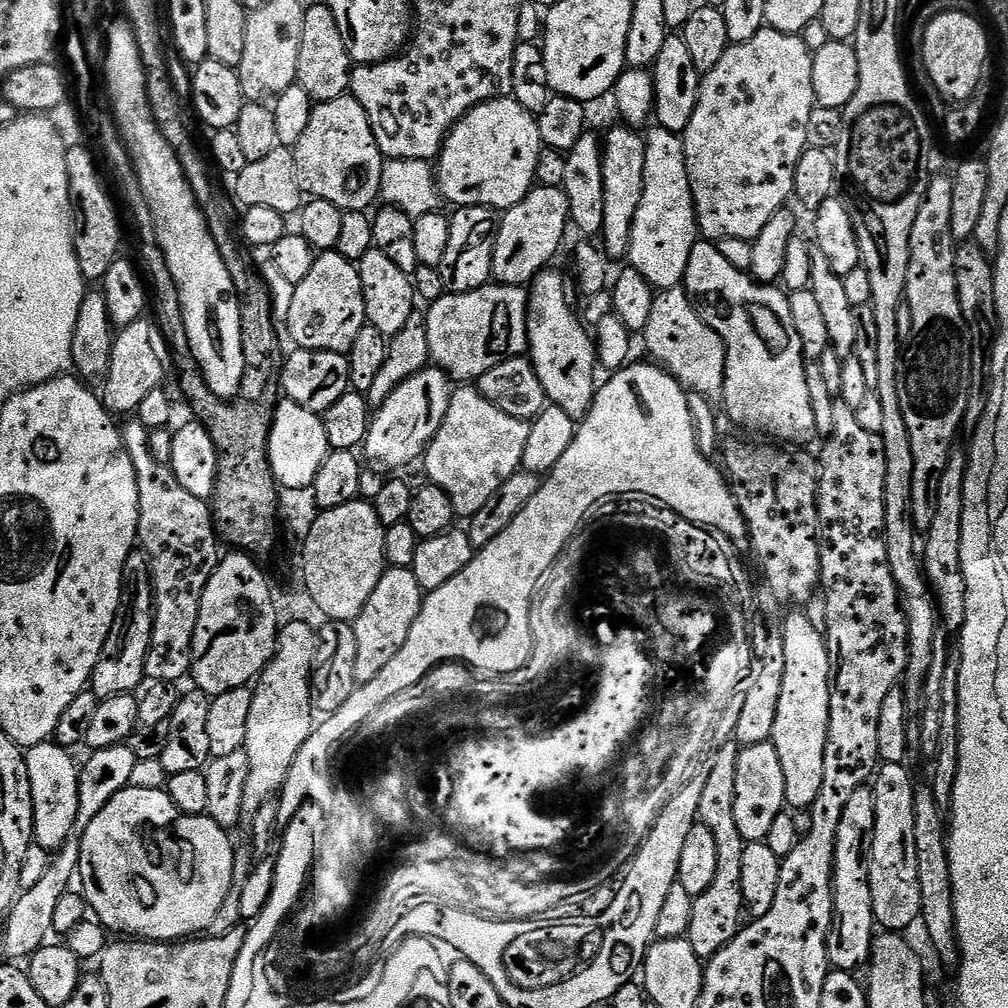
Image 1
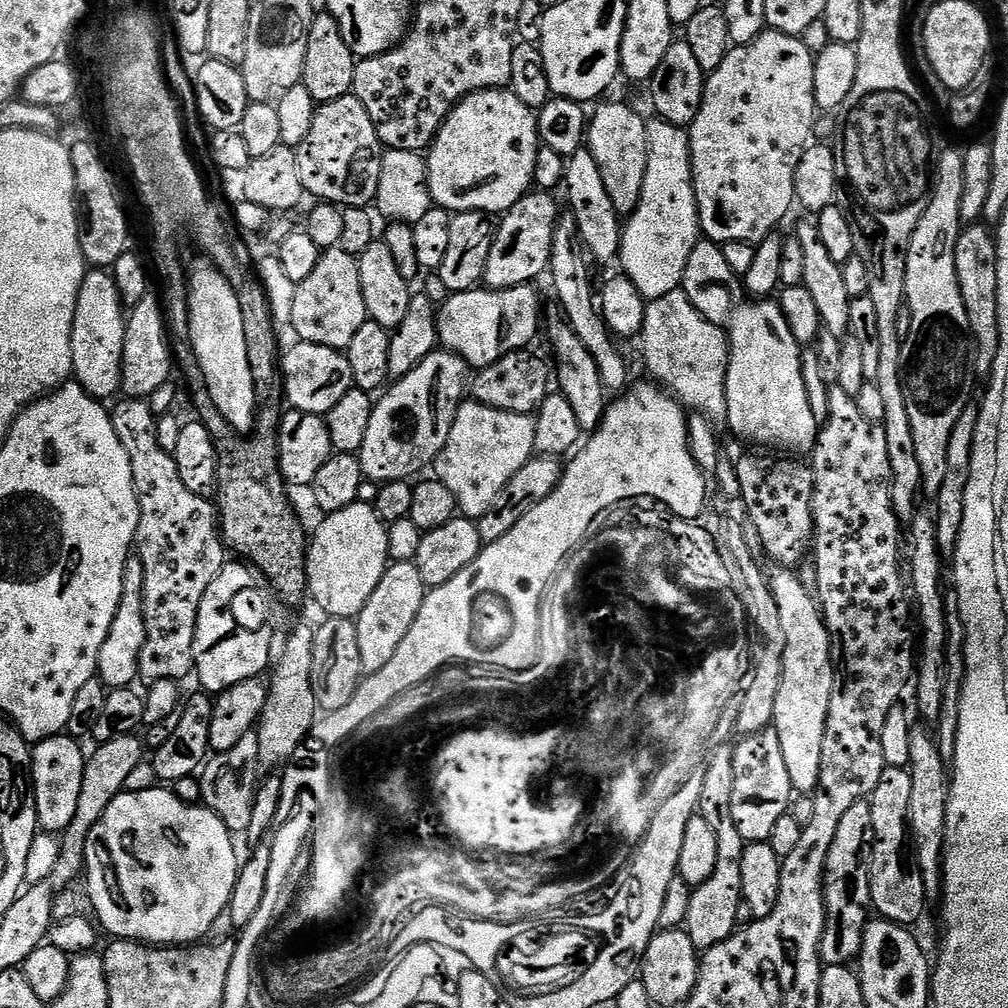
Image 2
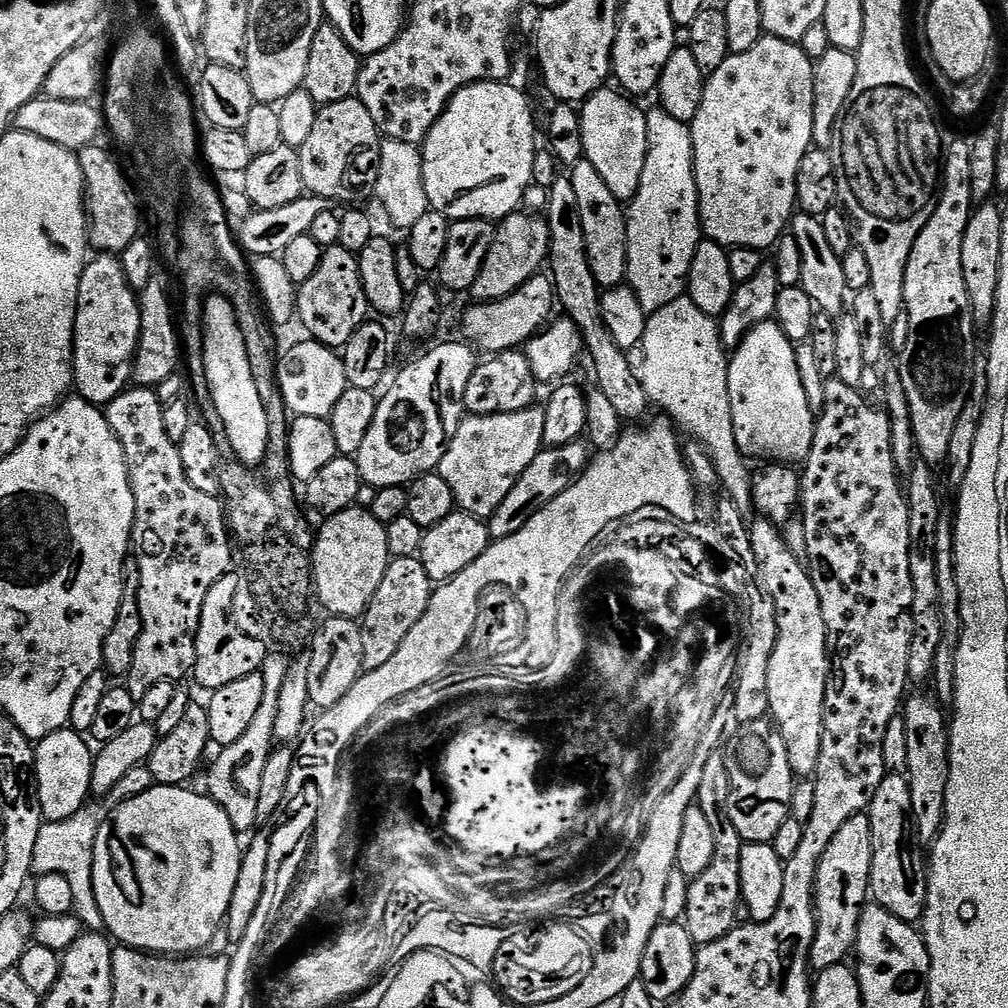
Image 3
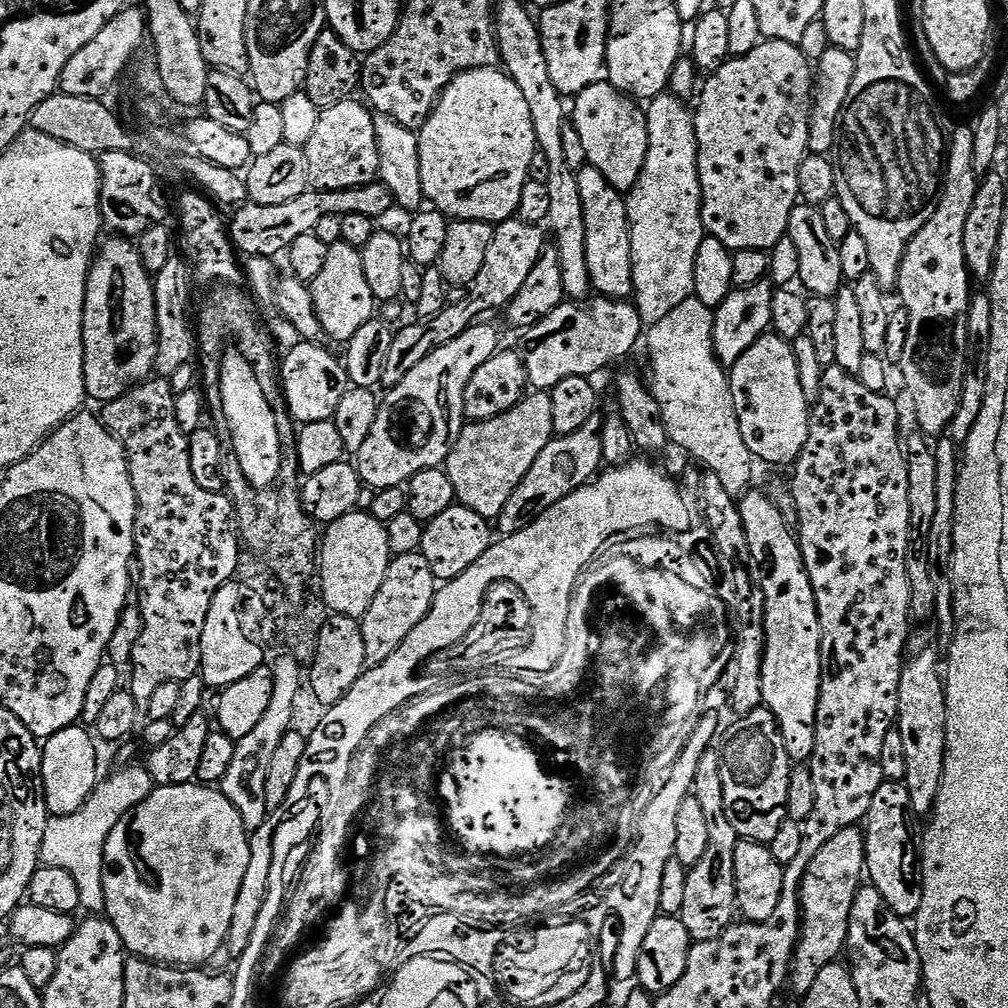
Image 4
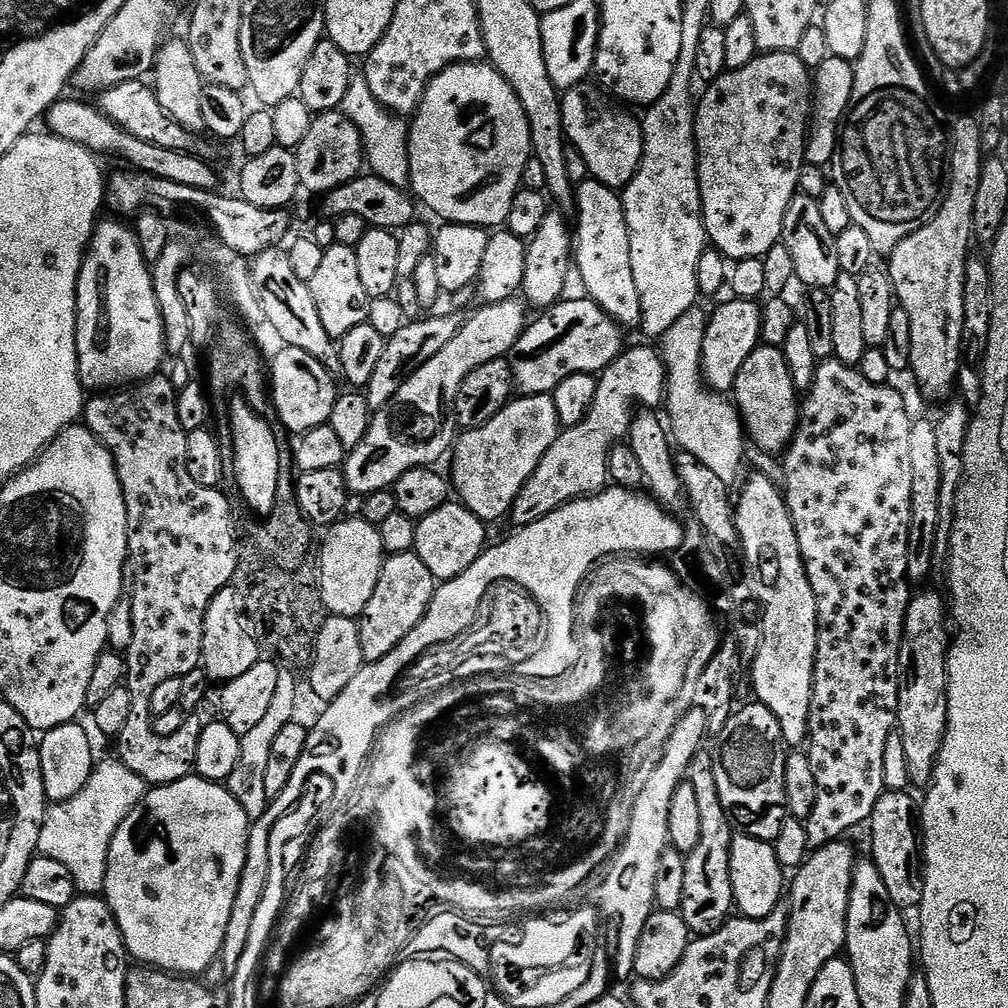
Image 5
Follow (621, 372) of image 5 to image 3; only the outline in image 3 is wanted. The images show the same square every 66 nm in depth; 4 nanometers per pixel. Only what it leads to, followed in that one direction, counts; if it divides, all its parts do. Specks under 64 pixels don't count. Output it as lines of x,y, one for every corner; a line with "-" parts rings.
584,442
545,447
540,451
534,458
534,462
530,462
530,466
522,470
510,494
502,498
502,506
498,506
498,510
494,510
494,514
488,517
486,523
489,537
492,540
501,540
510,538
510,534
518,534
518,530
522,530
522,526
526,526
526,522
530,522
530,518
538,514
538,510
554,502
554,498
558,498
562,490
569,488
583,474
590,463
588,452
590,453
589,445

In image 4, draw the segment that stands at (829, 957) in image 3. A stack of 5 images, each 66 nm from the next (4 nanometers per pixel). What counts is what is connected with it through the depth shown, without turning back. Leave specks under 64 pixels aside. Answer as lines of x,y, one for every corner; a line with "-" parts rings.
859,827
838,830
838,834
814,854
800,887
800,940
790,969
791,987
796,987
800,994
808,993
818,974
841,959
840,951
845,951
848,942
854,898
866,880
867,862
866,842

